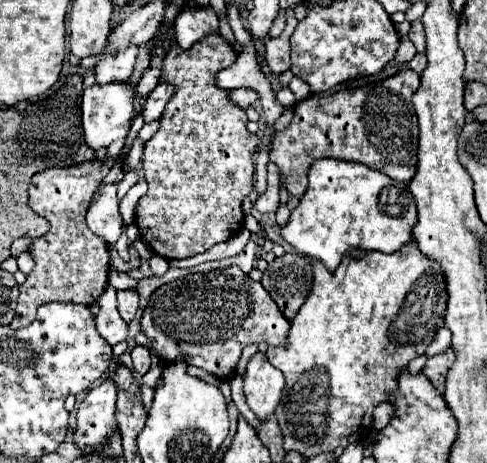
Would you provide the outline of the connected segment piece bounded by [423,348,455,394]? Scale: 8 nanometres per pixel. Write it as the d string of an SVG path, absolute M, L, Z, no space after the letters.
M449 348L449 350L445 350L443 354L437 354L437 356L429 358L427 364L423 366L423 374L431 380L431 384L433 384L441 394L443 394L443 390L445 390L445 376L447 376L447 372L449 372L449 368L451 368L453 362L455 362L455 354L453 354L453 350Z

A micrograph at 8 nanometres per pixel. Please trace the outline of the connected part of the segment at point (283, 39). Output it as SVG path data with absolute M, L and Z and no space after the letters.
M293 4L291 8L287 8L287 26L285 30L281 32L281 36L277 38L271 38L267 44L265 44L265 62L267 66L271 68L273 74L281 74L285 70L289 70L291 66L290 62L290 38L291 34L295 32L297 28L297 18L293 14L293 8L297 4Z

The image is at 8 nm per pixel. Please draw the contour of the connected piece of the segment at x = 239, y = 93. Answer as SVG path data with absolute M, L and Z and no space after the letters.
M239 88L231 91L230 98L237 106L246 110L259 99L259 95L254 90Z

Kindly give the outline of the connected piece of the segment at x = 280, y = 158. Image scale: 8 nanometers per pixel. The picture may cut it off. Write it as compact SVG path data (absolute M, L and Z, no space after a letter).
M405 68L393 78L377 84L367 84L357 90L343 90L335 94L311 94L309 98L297 102L293 106L293 120L283 130L277 132L271 142L271 162L277 164L281 174L285 176L285 188L291 196L301 198L307 188L307 172L311 164L319 158L337 158L347 162L361 162L373 170L379 170L393 178L395 182L409 184L417 172L417 114L411 104L411 96L419 88L419 74Z

